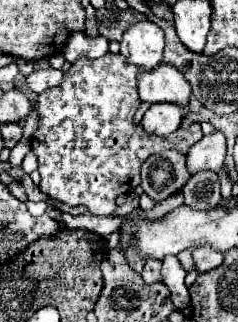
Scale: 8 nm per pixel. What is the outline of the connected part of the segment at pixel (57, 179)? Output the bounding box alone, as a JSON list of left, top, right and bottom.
[32,53,202,217]

